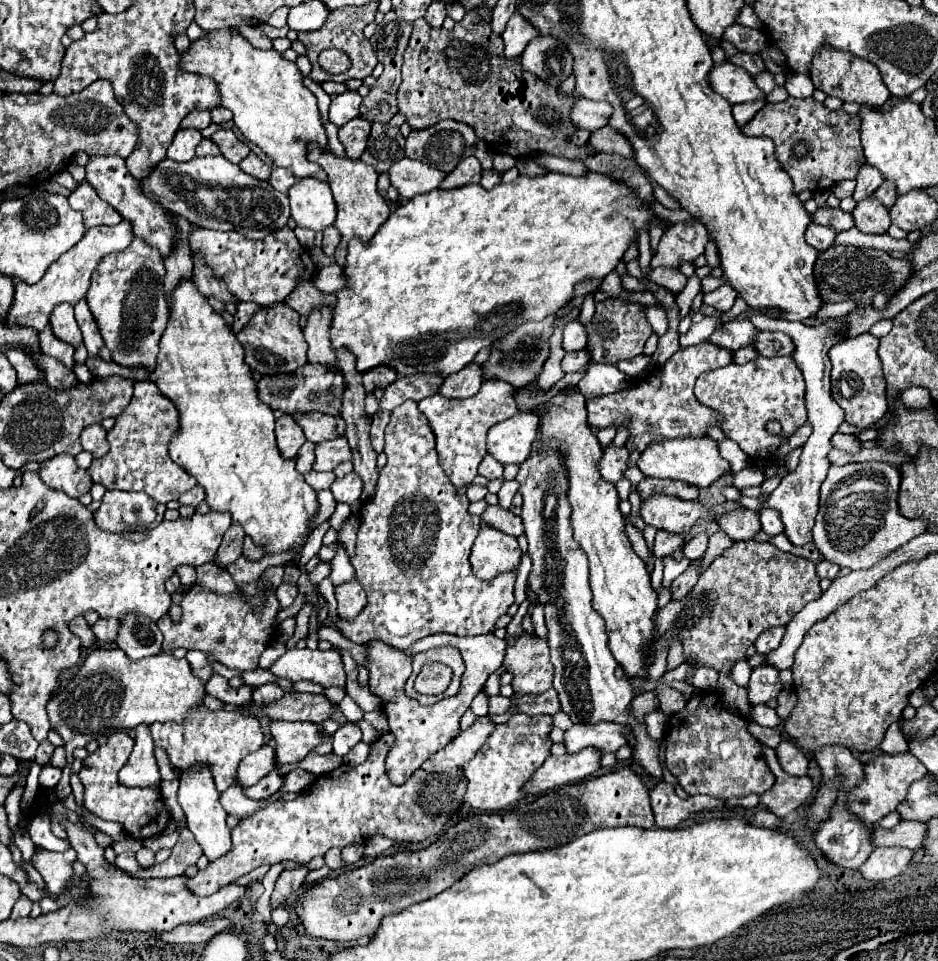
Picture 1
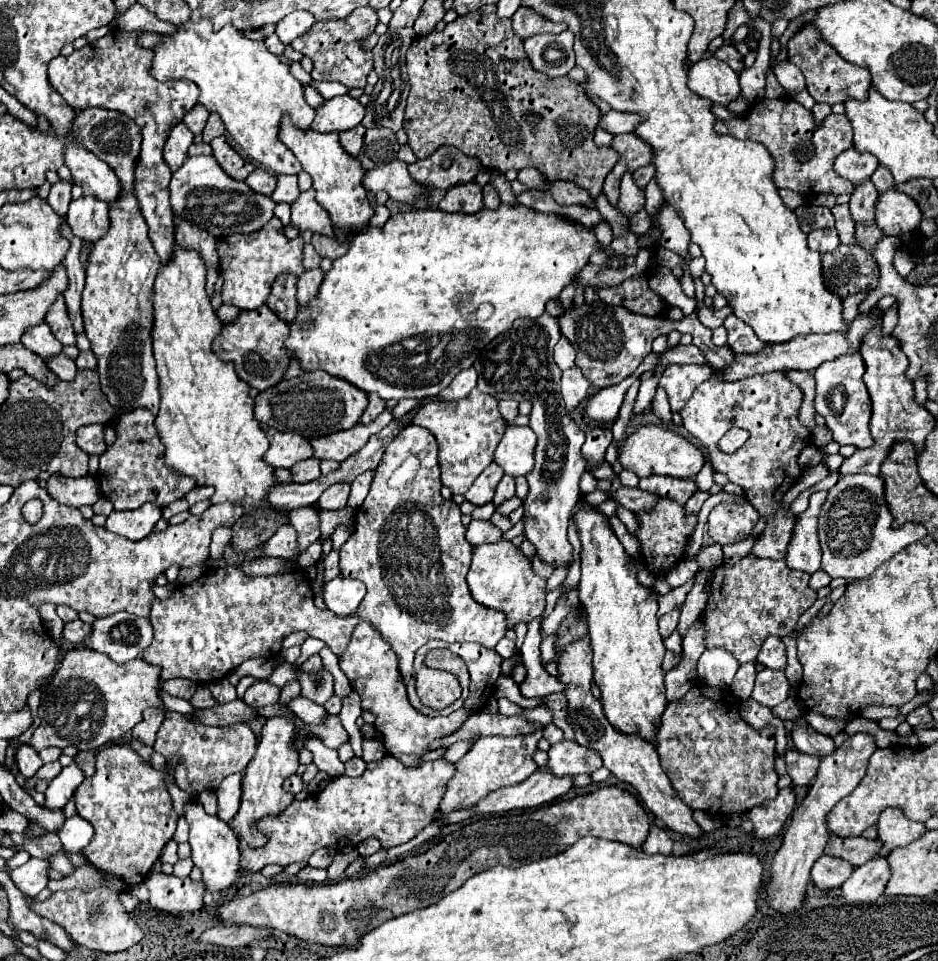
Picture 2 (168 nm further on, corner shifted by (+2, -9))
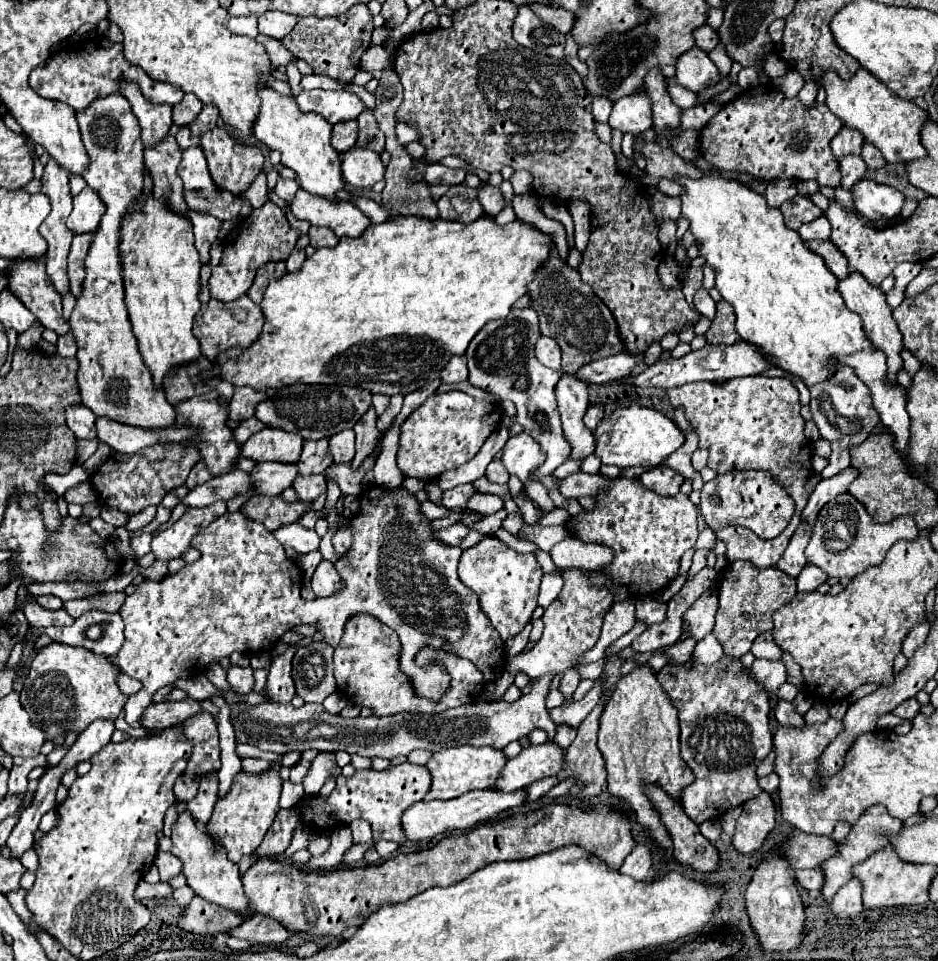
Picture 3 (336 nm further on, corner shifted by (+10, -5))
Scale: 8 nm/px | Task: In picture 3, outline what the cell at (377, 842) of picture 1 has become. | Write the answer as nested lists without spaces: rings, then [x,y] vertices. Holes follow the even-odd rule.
[[[461,745],[461,747],[453,747],[453,749],[443,749],[437,751],[429,757],[429,761],[425,763],[425,767],[431,773],[431,789],[425,795],[427,801],[433,799],[453,799],[459,797],[463,793],[469,793],[473,789],[487,789],[489,785],[493,785],[499,777],[501,767],[505,765],[505,755],[503,751],[495,749],[495,747],[471,747],[471,745]]]

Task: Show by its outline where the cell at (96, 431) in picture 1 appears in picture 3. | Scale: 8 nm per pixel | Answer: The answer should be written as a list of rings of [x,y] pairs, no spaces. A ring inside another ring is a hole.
[[[73,405],[73,407],[65,409],[65,421],[77,439],[95,439],[97,437],[95,415],[91,409],[85,409],[83,405]]]

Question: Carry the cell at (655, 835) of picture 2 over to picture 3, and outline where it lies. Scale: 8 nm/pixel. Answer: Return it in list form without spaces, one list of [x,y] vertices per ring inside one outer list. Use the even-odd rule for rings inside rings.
[[[637,845],[637,847],[629,853],[629,857],[625,859],[625,863],[621,865],[619,871],[621,871],[623,875],[633,877],[635,881],[641,881],[641,879],[645,879],[649,867],[651,867],[651,853],[649,853],[649,849],[647,849],[645,845]]]

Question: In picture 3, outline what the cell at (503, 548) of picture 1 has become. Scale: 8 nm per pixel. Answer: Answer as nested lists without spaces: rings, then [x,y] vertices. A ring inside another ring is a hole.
[[[497,537],[481,539],[477,545],[465,549],[459,559],[459,579],[477,593],[481,609],[499,631],[503,641],[521,633],[531,621],[531,615],[537,607],[541,575],[543,571],[533,553],[517,553],[503,545]]]

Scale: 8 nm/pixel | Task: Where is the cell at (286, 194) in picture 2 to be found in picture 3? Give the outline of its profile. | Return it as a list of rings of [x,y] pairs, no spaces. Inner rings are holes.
[[[279,179],[277,185],[275,185],[275,193],[283,201],[291,201],[295,197],[297,189],[299,189],[299,183],[295,179]]]

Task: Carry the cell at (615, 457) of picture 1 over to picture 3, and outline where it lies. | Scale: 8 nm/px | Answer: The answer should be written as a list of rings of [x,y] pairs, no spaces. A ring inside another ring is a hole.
[[[589,405],[589,409],[585,411],[585,417],[583,417],[583,423],[593,431],[601,419],[603,419],[603,405]]]

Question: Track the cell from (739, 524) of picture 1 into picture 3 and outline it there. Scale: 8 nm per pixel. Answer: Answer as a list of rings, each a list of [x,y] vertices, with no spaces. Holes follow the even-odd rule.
[[[733,471],[717,475],[713,481],[705,483],[701,489],[701,515],[711,529],[721,529],[727,525],[741,525],[757,533],[761,539],[777,537],[793,517],[793,499],[779,481],[765,471]]]

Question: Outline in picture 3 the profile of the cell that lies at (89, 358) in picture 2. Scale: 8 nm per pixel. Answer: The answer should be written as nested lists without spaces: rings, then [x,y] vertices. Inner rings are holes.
[[[65,333],[65,335],[59,337],[59,341],[57,341],[57,353],[63,355],[63,357],[75,357],[77,343],[75,343],[73,333]]]

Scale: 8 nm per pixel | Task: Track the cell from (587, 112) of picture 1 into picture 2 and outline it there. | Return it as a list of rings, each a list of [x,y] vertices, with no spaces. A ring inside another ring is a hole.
[[[607,111],[601,115],[599,119],[599,125],[609,131],[611,135],[619,135],[619,133],[631,133],[635,129],[635,125],[639,123],[641,119],[633,113],[619,113],[619,111]]]

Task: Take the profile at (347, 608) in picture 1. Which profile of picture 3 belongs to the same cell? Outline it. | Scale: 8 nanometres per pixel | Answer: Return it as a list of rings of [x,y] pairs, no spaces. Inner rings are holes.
[[[321,561],[313,573],[311,587],[317,597],[327,597],[337,589],[341,589],[341,577],[329,561]]]

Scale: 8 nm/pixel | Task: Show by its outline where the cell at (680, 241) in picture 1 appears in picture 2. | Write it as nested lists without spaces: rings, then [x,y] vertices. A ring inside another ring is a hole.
[[[667,203],[661,207],[659,215],[657,215],[657,223],[661,225],[663,229],[663,235],[659,239],[659,243],[665,247],[665,249],[671,249],[675,251],[677,255],[685,257],[689,251],[689,243],[691,243],[691,237],[689,237],[689,229],[685,229],[681,217],[677,215],[677,211],[673,211],[673,207],[669,207]]]

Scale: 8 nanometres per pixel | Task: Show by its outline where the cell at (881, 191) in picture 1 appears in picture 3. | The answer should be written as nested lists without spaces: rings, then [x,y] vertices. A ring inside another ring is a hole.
[[[863,141],[863,151],[861,157],[865,159],[869,169],[879,169],[885,165],[885,159],[881,157],[881,151],[875,145],[869,145],[869,141]]]

